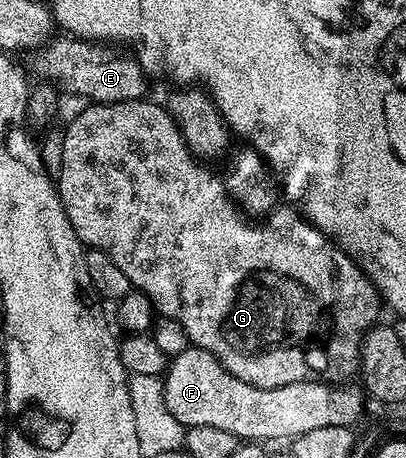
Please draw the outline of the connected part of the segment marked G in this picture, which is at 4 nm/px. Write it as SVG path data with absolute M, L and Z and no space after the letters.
M148 98L132 99L122 103L90 103L89 107L67 123L63 135L62 171L55 182L57 194L65 207L67 217L86 248L102 251L119 265L127 277L130 288L139 290L153 303L158 316L174 319L183 325L190 344L211 353L239 381L256 387L282 387L304 379L316 379L322 383L344 384L358 374L361 361L361 340L366 331L378 322L377 314L383 311L383 300L377 293L377 286L363 273L363 269L352 257L338 247L329 236L323 234L314 223L310 223L296 207L278 205L264 216L263 221L254 221L234 203L225 191L225 181L212 171L196 155L189 152L181 131L175 125L168 110Z

